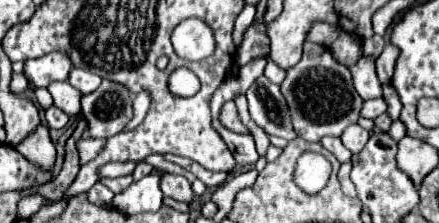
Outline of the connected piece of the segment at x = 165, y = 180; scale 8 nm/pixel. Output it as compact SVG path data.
M162 174L160 190L164 192L164 196L170 196L170 198L182 200L182 202L190 202L194 198L194 192L190 190L190 182L184 176Z

